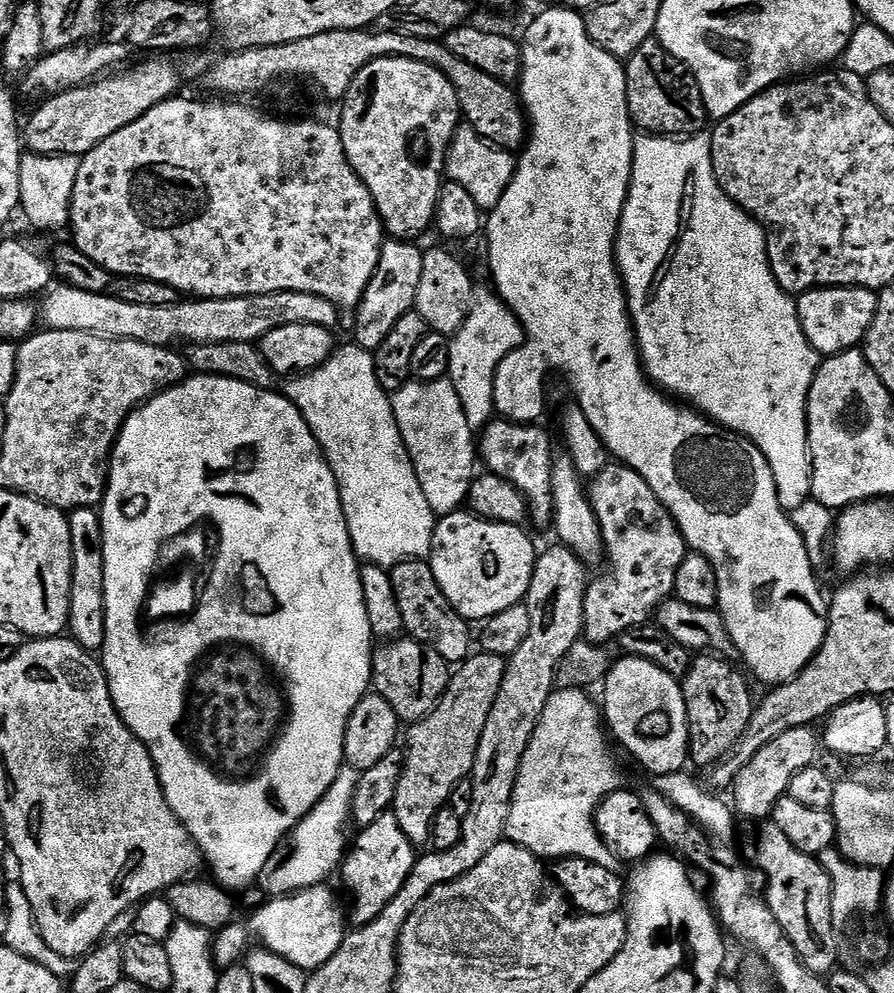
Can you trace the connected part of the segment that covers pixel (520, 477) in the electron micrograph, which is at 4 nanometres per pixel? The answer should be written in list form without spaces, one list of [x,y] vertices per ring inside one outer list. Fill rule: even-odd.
[[[505,418],[493,419],[483,429],[478,440],[478,456],[489,473],[506,478],[524,494],[530,509],[531,523],[544,528],[553,523],[552,518],[552,440],[535,423],[516,423]]]

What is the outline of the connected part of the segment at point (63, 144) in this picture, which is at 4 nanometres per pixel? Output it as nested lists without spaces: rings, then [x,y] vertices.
[[[148,59],[152,60],[138,65],[137,68],[128,66],[123,70],[117,71],[115,74],[108,74],[103,78],[97,78],[91,84],[83,84],[77,88],[71,88],[69,92],[59,92],[57,96],[47,97],[43,101],[45,104],[29,118],[28,124],[26,120],[27,147],[33,153],[42,156],[72,155],[83,158],[87,152],[94,150],[94,146],[106,142],[106,138],[110,138],[110,134],[118,134],[118,130],[130,126],[130,122],[138,122],[138,118],[142,118],[142,114],[154,110],[154,106],[158,106],[163,100],[173,99],[179,93],[176,92],[180,88],[179,70],[174,65],[167,64],[164,61],[167,59]]]

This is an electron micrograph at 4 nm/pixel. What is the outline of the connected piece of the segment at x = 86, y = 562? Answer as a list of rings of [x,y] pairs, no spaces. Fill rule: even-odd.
[[[95,507],[74,508],[67,513],[72,543],[72,585],[67,631],[81,648],[99,653],[106,642],[106,590],[104,589],[104,547],[102,522]]]

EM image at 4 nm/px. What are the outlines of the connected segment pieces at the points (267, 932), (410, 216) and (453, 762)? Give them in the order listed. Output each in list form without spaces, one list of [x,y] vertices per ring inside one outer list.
[[[327,885],[305,888],[269,901],[255,912],[250,922],[250,928],[261,945],[305,972],[317,970],[337,952],[346,935],[346,910]]]
[[[378,58],[358,70],[342,107],[338,127],[346,156],[370,190],[385,233],[415,241],[433,227],[440,188],[446,182],[448,148],[462,124],[452,80],[425,60]]]
[[[476,652],[459,665],[449,679],[448,688],[438,706],[426,718],[415,721],[408,732],[408,753],[402,756],[402,769],[398,790],[394,794],[391,811],[398,818],[402,832],[413,846],[427,845],[432,839],[432,826],[435,816],[452,799],[454,786],[460,780],[467,780],[472,775],[474,758],[478,758],[478,742],[482,742],[482,730],[486,730],[486,718],[490,718],[490,710],[494,710],[502,680],[505,678],[507,659],[485,652]]]

